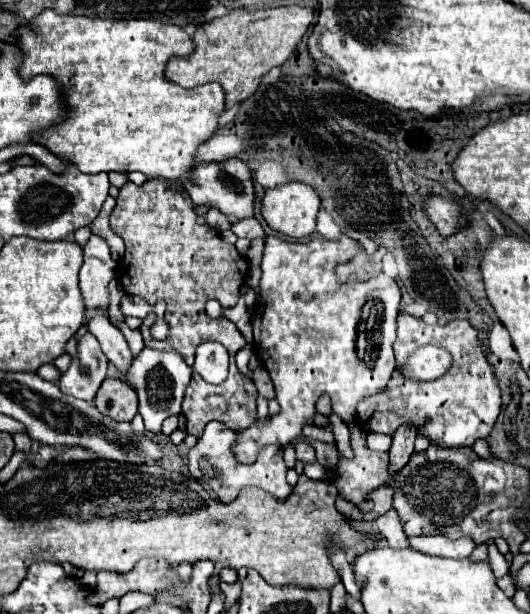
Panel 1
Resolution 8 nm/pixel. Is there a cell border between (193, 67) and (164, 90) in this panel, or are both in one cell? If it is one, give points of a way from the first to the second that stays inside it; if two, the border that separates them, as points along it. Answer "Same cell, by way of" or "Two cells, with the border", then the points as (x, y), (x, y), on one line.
Two cells, with the border (192, 36), (195, 49), (187, 57), (171, 58), (165, 66), (165, 78), (186, 89), (211, 82), (220, 84), (225, 91), (226, 109)

